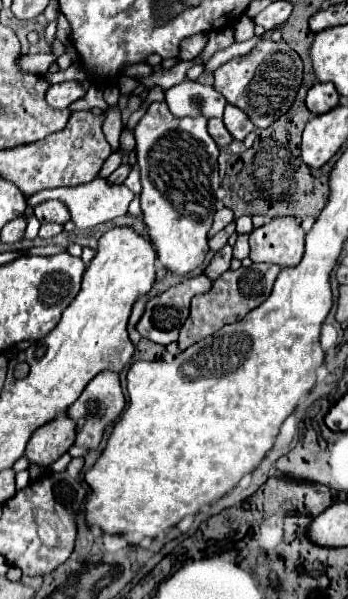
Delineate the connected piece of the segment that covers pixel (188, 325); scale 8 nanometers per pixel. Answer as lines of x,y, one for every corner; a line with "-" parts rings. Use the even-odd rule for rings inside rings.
253,263
251,267
241,267
237,271
225,271
221,277
217,277
211,285
211,289
199,297
191,299
191,309
189,309
189,317
183,323
183,329
179,333
179,349
185,351
187,347
191,347
193,343
205,339
207,335
215,333
217,329
221,329
227,323
235,323
239,319
243,319
251,309
259,307
271,293
273,283
279,275
281,267
279,265
269,265
269,263

